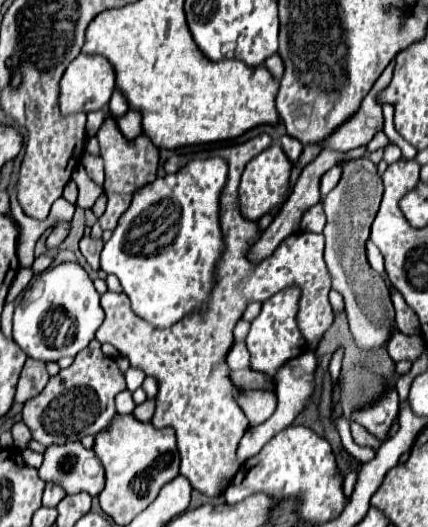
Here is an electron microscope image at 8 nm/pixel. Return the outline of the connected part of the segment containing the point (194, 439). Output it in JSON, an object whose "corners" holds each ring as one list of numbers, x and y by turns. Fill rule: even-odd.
{"corners":[[260,133,246,143,214,147,208,151,186,153,186,155,172,155,164,161,166,173,176,173,186,161,210,155,222,155,228,159,230,165,230,179,224,187,220,197,220,225,226,241,226,253,218,263,218,281,212,293,212,303,208,311,194,313,180,323,168,329,156,329,144,319,140,319,132,307,130,299,124,293,110,293,102,295,102,309,106,313,104,323,96,331,96,339,100,343,114,345,120,355,128,357,134,369,144,371,158,381,156,393,156,413,152,417,154,427,174,427,180,451,180,475,184,475,194,489,204,495,216,495,218,485,224,479,232,479,238,471,236,463,236,447,242,435,248,429,248,419,240,405,234,401,234,383,230,379,230,367,226,363,226,355,232,347,232,331,234,325,240,321,242,311,252,301,266,301,274,293,300,287,300,303,298,303,298,329,306,339,310,349,316,349,322,335,334,321,334,311,328,303,330,291,330,275,324,263,324,235,300,231,292,233,284,239,276,251,262,259,250,261,248,251,252,249,252,241,262,235,258,221,244,219,240,215,240,199,238,199,238,185,240,175,246,163,256,155,262,153,272,145,272,137,268,133]]}

